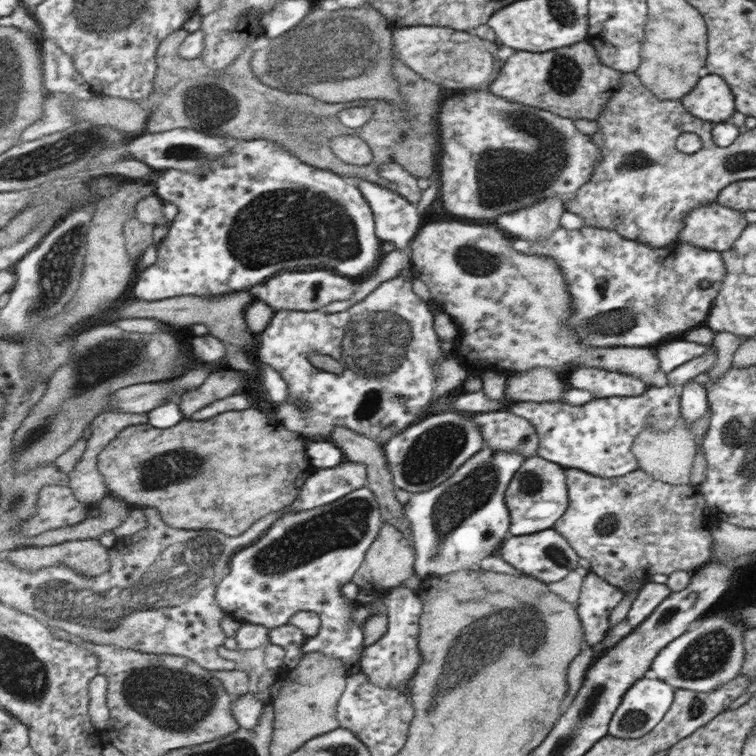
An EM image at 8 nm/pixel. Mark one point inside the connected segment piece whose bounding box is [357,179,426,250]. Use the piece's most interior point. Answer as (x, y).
(398, 221)

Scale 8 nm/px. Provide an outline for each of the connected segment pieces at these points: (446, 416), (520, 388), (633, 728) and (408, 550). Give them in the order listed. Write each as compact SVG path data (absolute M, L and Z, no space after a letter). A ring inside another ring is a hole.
M448 411L431 415L410 426L402 435L390 440L383 446L385 458L393 476L393 483L402 490L411 493L426 492L445 480L448 480L458 468L462 466L472 455L484 448L484 437L481 428L476 421L458 411Z
M545 367L534 368L524 375L507 378L505 396L514 402L556 402L566 392L559 374Z
M642 677L637 680L624 696L624 700L613 715L609 724L609 735L616 738L640 738L649 732L664 718L674 698L675 688L667 681Z
M384 524L373 546L369 548L364 566L356 573L356 584L368 593L380 593L403 585L414 575L415 551L412 542L392 525Z

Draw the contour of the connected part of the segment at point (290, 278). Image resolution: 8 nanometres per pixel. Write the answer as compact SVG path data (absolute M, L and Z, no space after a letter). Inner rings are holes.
M310 270L310 272L284 272L282 276L274 276L274 280L266 282L268 296L266 303L274 311L318 311L330 304L330 302L352 300L356 284L350 278L328 274L328 270Z

